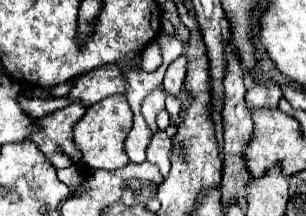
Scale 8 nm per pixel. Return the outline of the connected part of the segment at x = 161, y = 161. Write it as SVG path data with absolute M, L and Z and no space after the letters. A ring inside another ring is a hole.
M190 95L186 99L182 99L182 111L180 111L178 121L170 123L170 127L164 131L156 131L148 149L146 149L148 161L160 169L162 177L170 173L170 155L174 151L174 135L178 133L178 127L182 125L182 119L184 119L184 113L188 107L190 107Z

